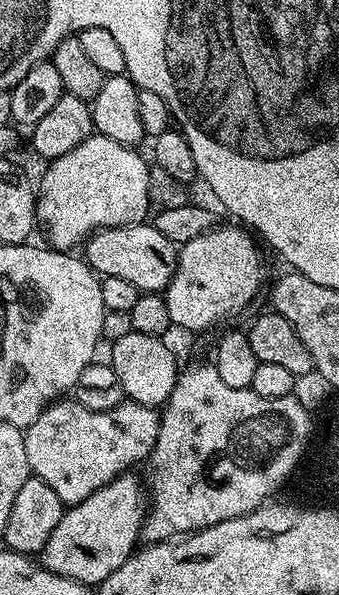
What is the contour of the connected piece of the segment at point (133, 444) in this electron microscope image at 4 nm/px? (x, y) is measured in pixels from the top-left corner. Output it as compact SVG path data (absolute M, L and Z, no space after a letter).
M56 401L43 410L23 431L23 440L31 475L45 481L63 504L74 505L150 456L157 441L160 412L130 401L104 411L85 409L74 401L63 402L67 401Z

